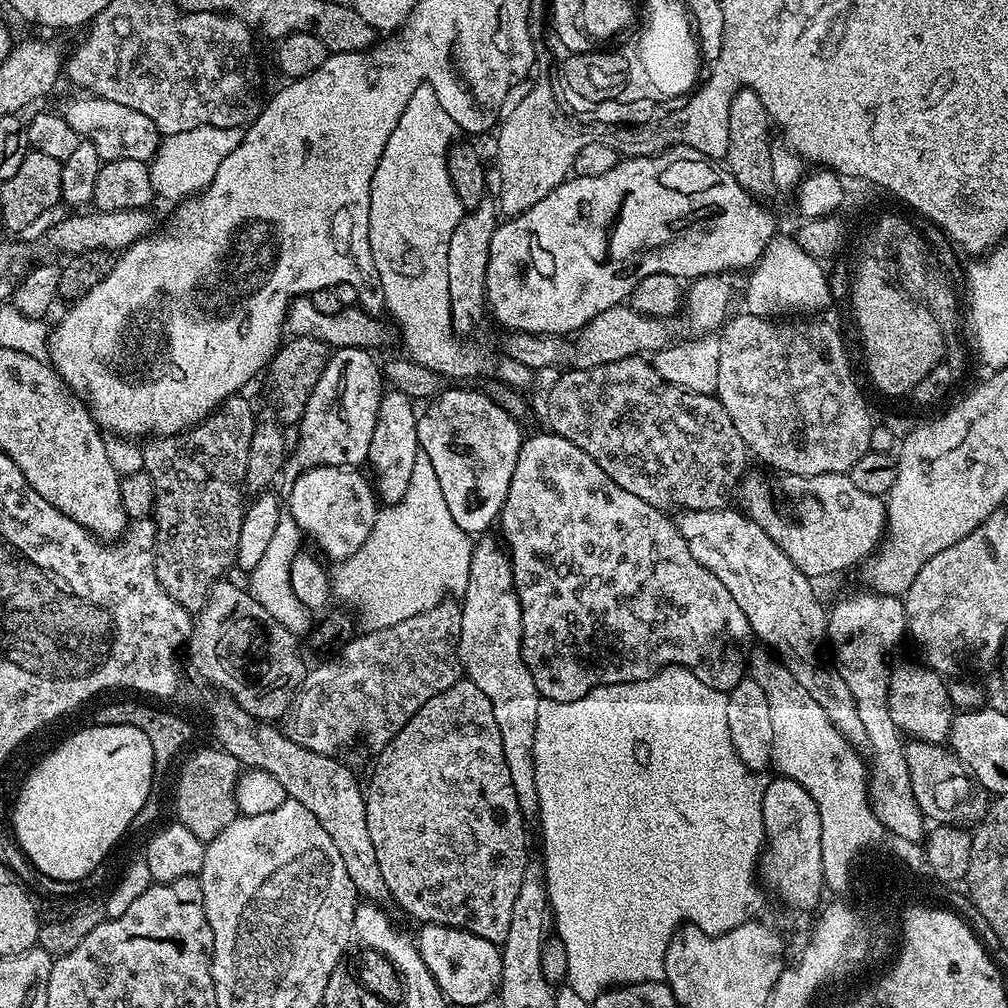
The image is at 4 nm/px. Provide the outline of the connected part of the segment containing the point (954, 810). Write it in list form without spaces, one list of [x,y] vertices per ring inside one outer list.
[[[909,739],[903,745],[902,751],[906,758],[916,804],[929,821],[936,824],[968,826],[981,815],[982,804],[980,808],[979,798],[972,793],[972,777],[968,775],[964,763],[944,744],[926,744],[921,740]]]

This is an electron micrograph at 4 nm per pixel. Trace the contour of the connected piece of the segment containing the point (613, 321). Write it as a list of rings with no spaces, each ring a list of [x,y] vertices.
[[[616,304],[610,310],[602,310],[602,314],[586,322],[586,326],[575,333],[571,363],[577,368],[589,368],[602,366],[606,362],[618,362],[631,356],[655,354],[665,347],[669,339],[664,324],[663,319],[636,312],[631,306]]]

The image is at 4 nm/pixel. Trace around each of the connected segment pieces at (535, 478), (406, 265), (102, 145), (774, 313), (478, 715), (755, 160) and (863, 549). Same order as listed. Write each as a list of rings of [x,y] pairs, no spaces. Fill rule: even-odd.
[[[551,430],[543,431],[537,436],[525,435],[521,439],[518,462],[514,462],[514,478],[510,478],[510,490],[498,517],[498,529],[500,528],[501,532],[499,535],[506,545],[508,560],[512,564],[514,586],[522,612],[520,653],[541,697],[559,704],[569,704],[590,694],[590,690],[595,688],[607,684],[636,684],[639,680],[658,674],[664,668],[690,670],[699,680],[706,682],[706,686],[725,694],[734,686],[738,686],[738,682],[742,682],[749,671],[748,640],[753,639],[753,634],[750,622],[746,622],[746,614],[742,614],[730,590],[726,590],[726,586],[722,586],[722,582],[718,582],[718,578],[714,578],[714,574],[710,574],[710,570],[706,570],[706,566],[702,566],[698,558],[690,554],[686,538],[682,538],[675,523],[671,519],[667,520],[664,517],[667,515],[661,509],[650,506],[650,502],[642,502],[642,498],[630,494],[630,490],[622,490],[622,486],[618,486],[618,482],[609,478],[602,466],[598,466],[598,462],[594,462],[594,458],[586,454],[586,450],[578,450],[574,442],[566,442],[566,438]]]
[[[420,84],[418,90],[410,94],[410,102],[406,102],[406,110],[402,110],[402,118],[398,118],[398,126],[394,126],[394,134],[390,134],[386,150],[382,150],[382,158],[378,162],[378,170],[374,170],[370,186],[370,250],[378,266],[378,278],[382,278],[387,315],[394,321],[402,344],[404,340],[407,359],[434,371],[438,368],[472,368],[472,364],[476,364],[476,356],[480,356],[479,343],[458,339],[452,330],[450,314],[446,250],[450,234],[454,234],[454,226],[458,226],[466,211],[455,193],[447,168],[448,153],[455,136],[458,136],[458,129],[454,118],[442,110],[436,91],[428,84]]]
[[[80,94],[62,109],[64,120],[81,138],[97,147],[101,161],[109,160],[142,160],[151,161],[160,148],[161,134],[146,118],[146,114],[138,114],[138,110],[130,110],[130,106],[121,106],[118,102],[105,100],[103,96]]]
[[[775,236],[767,244],[759,262],[749,273],[746,284],[745,311],[757,317],[779,319],[801,314],[814,314],[831,305],[827,273],[823,265],[806,254],[793,237]]]
[[[461,678],[450,690],[442,690],[442,694],[434,694],[426,706],[394,734],[389,744],[379,749],[376,765],[372,768],[372,777],[366,780],[364,801],[366,802],[366,826],[370,830],[370,842],[374,842],[374,854],[378,854],[378,870],[382,870],[382,882],[386,882],[388,895],[408,916],[420,920],[421,925],[445,924],[451,928],[464,928],[470,934],[478,934],[478,938],[486,938],[490,943],[503,945],[506,934],[510,934],[510,914],[514,911],[514,898],[518,898],[518,890],[522,886],[522,878],[526,874],[530,857],[528,857],[528,832],[524,829],[526,817],[518,806],[518,798],[514,794],[514,782],[510,782],[510,770],[506,766],[506,754],[502,754],[502,734],[498,734],[498,722],[494,722],[494,706],[490,706],[490,698],[474,686],[466,678]]]
[[[740,88],[732,95],[730,106],[726,110],[727,146],[726,157],[727,171],[754,198],[773,195],[774,177],[771,170],[771,148],[774,143],[773,137],[768,137],[770,121],[766,106],[762,106],[762,100],[758,94],[754,94],[752,88]],[[728,116],[728,120],[727,120]]]
[[[826,473],[808,476],[785,475],[784,492],[788,495],[788,500],[792,503],[792,508],[796,511],[796,520],[800,524],[788,524],[788,520],[776,509],[776,500],[772,497],[772,492],[768,489],[768,484],[760,476],[745,475],[740,482],[738,489],[739,507],[744,515],[753,520],[770,536],[772,541],[779,546],[782,554],[802,570],[810,578],[816,576],[832,576],[835,572],[844,572],[847,568],[863,565],[864,561],[880,547],[881,540],[886,536],[886,521],[888,510],[885,501],[874,494],[865,494],[858,490],[854,482],[845,473]]]

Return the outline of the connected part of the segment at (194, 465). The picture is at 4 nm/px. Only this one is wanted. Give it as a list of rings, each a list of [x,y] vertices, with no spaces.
[[[244,394],[231,396],[229,400],[223,400],[217,406],[215,412],[211,412],[205,420],[201,420],[199,424],[195,424],[192,428],[187,428],[185,432],[175,432],[172,436],[156,436],[149,439],[143,445],[144,469],[152,479],[154,486],[154,498],[156,499],[156,507],[154,509],[154,519],[156,522],[156,557],[154,558],[154,570],[158,582],[162,586],[162,590],[166,590],[166,594],[170,594],[170,598],[174,598],[174,602],[178,602],[178,606],[182,606],[190,613],[197,613],[208,600],[208,591],[212,589],[212,585],[221,579],[228,571],[233,571],[236,555],[238,554],[238,534],[242,530],[242,518],[244,517],[244,509],[246,507],[246,489],[244,487],[244,479],[246,478],[246,464],[250,453],[251,436],[255,432],[255,426],[258,421],[257,413],[252,413],[252,404],[244,397]]]

